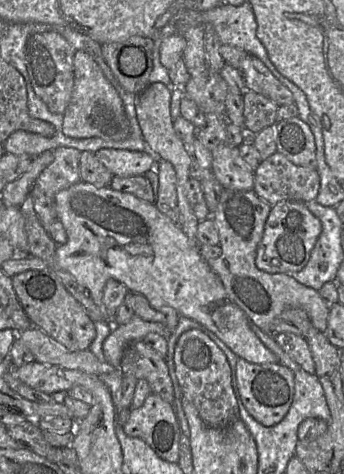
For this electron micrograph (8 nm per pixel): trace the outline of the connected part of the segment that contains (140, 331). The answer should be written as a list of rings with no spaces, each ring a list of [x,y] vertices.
[[[133,316],[127,323],[115,326],[102,345],[106,362],[111,367],[119,368],[128,346],[137,340],[143,339],[150,332],[166,335],[167,337],[169,335],[163,324],[146,321],[137,316]]]

